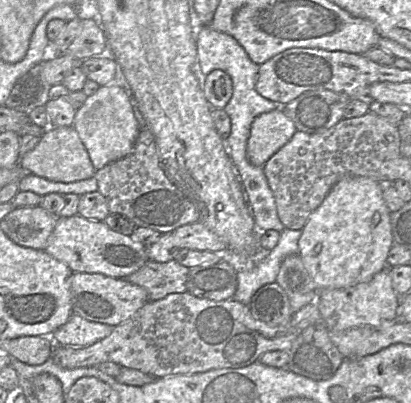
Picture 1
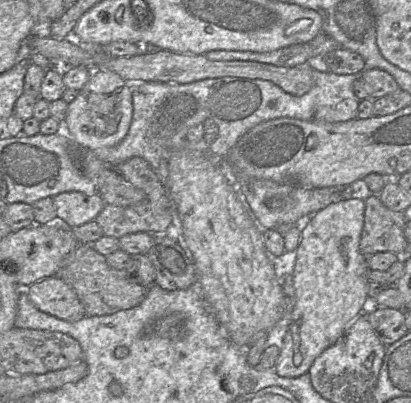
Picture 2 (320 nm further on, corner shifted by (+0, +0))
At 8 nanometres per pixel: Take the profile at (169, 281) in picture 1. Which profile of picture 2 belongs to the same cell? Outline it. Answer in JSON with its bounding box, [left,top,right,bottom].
[54,244,148,316]

